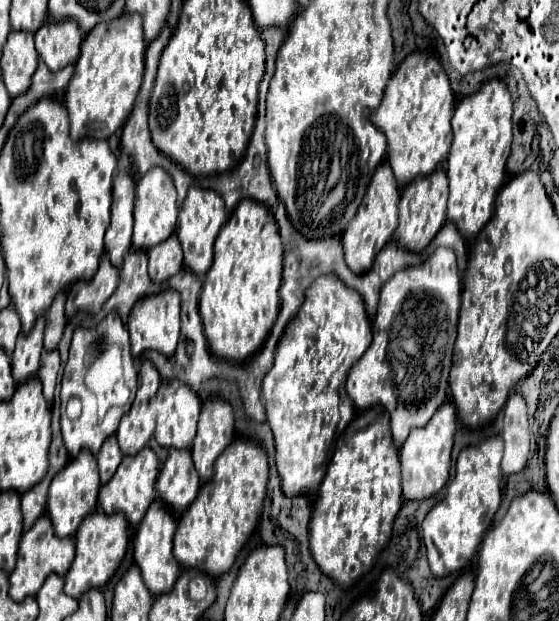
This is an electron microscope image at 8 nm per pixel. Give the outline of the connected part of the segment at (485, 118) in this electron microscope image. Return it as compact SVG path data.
M491 79L481 89L459 101L453 115L453 145L447 159L449 203L447 219L457 225L465 239L473 239L493 213L493 199L505 181L505 161L511 147L513 103L507 85Z

